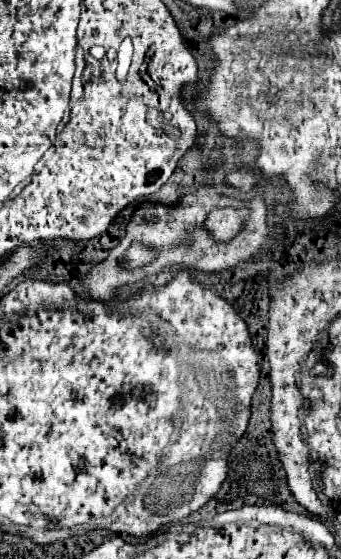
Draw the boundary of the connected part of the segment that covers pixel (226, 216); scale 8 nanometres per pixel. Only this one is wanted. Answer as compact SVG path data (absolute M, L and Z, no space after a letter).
M234 208L212 210L206 222L206 228L212 232L216 240L228 242L242 230L242 224L248 214L250 214L248 210L234 210Z

